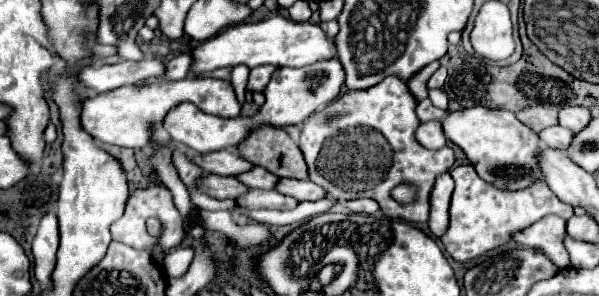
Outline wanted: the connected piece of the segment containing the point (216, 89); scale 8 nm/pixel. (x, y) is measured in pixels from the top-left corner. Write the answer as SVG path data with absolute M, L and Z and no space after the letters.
M185 78L177 82L161 80L141 88L123 86L111 92L85 98L81 106L81 128L99 142L139 150L149 144L149 136L147 136L149 126L161 122L165 114L179 102L193 102L203 112L221 116L221 118L237 118L241 112L241 106L235 98L235 92L229 80L219 80L219 78Z

